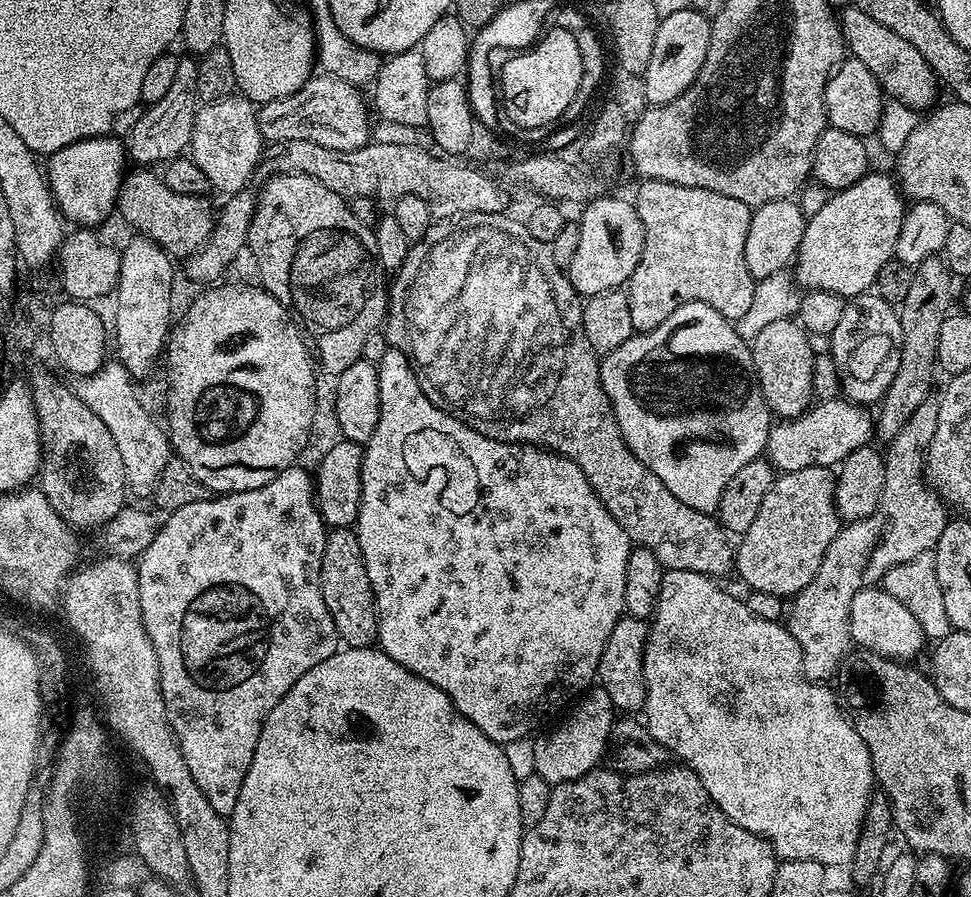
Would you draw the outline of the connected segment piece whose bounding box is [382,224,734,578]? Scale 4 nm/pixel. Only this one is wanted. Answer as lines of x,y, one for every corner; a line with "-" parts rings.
484,224
481,228
468,228
465,232
456,232
453,236
446,237
445,240
434,239
432,252
428,252
428,256
424,256
422,245
420,245
420,252
416,252
416,256
407,253
406,262
402,262
400,271
395,273
393,280
396,281
393,284
391,281
390,284
390,303
382,331
388,340
388,347
402,350
402,354
406,354
407,359
410,356
416,356
416,365
412,369
415,371
420,368
416,377
422,390
431,400
441,400
445,405
453,404
453,406
448,406
455,409
472,427
490,438
508,440
511,444
535,444
547,448
550,452
557,452
560,456
569,456
582,470
582,474
586,474
586,482
590,482
590,486
596,491
598,498
606,506
606,510
610,510
610,514
618,522
618,526
622,526
622,530
626,530
633,545
651,550
654,558
658,558
661,568
700,572
709,578
721,578
720,576
733,571
734,548
731,543
728,545
727,538
729,539
729,537
719,519
713,518
707,512
699,512
686,506
686,502
678,502
678,498
674,498
674,494
670,494
670,490
666,490
666,486
662,486
660,479
646,466
642,466
642,462
638,462
638,458
626,446
626,442
622,438
622,430
618,430
618,422
614,418
610,398
606,398
606,390
602,390
601,357
584,337
582,297
568,281
565,269
554,266
549,245
536,244
534,246
533,241
527,235
519,236
516,232
507,232
506,229
499,228
496,224

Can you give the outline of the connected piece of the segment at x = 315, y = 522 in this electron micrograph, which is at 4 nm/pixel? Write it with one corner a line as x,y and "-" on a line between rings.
293,466
282,470
266,486
258,486
254,490
242,490
227,494
216,494
209,500
193,502
181,509
167,513
168,521
159,525
156,537
146,546
146,550
138,557
136,577
138,578
138,594
142,606
142,618
146,626
146,634
154,648
160,671
160,693
168,711
168,721
180,743
182,758
186,758
186,766
198,782
198,790
206,794
206,802
214,806
219,816
231,817
234,806
238,806
238,790
242,790
242,782
250,770
250,762
254,758
254,750
258,746
258,738
270,710
278,706
278,702
306,674
306,670
314,670
318,662
326,662
326,658
338,651
338,637
334,630
334,618
330,618
330,610
326,610
326,602
322,602
320,589
320,571
322,570
322,550
326,550
326,538
329,529
320,517
320,509
316,503
314,476
309,469

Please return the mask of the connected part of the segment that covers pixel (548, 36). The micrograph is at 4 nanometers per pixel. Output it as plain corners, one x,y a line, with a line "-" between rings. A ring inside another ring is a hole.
549,27
531,46
509,55
505,59
505,68
498,75
498,92
502,97
502,112
516,123
517,129
534,126
555,125
559,121
570,102
578,94
578,86
582,82
582,53
578,50
578,42
574,34
565,28

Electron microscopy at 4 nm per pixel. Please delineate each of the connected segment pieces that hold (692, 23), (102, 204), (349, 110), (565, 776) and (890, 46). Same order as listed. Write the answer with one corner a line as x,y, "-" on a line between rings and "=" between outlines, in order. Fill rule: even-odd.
691,6
680,8
677,12
672,12
663,17
658,26
658,35
654,37
654,50
650,54
650,66
646,66
644,71
644,85
646,86
646,98
649,105
665,104
674,102
690,85
694,78
702,70
702,62
706,62
706,50
710,50
710,30
712,21
703,11
697,10
=
105,134
103,136
91,136
85,140
74,142
62,150
51,153
47,157
46,179
48,188
52,192
55,205
59,214
67,223
72,226
79,226
84,230
92,230
107,218
111,212
115,213
120,198
120,185
123,184
126,175
124,160
126,161
126,148
123,143
115,140
115,135
=
327,74
313,75
312,79
304,83
294,94
286,98
278,98
269,104
259,105
260,132
263,139
272,144
285,144
291,140
309,140
318,142
318,146
326,146
330,150
353,152
370,140
370,121
368,122
370,108
368,104
364,105
360,94
362,94
361,89
351,85
350,82
344,82
340,78
=
599,686
587,689
575,701
572,713
565,718
564,724
557,726
545,736
537,735
534,739
534,766
536,775
550,784
565,784
582,778
590,769
597,767
605,759
608,751
608,739
614,719
614,709
610,694
=
848,6
844,13
841,11
838,23
840,33
844,36
845,49
855,60
862,62
862,66
866,66
870,74
874,74
880,87
893,101
917,110
931,109
937,103
937,78
931,66
922,58
922,54
918,54
918,50
914,50
914,46
910,46
906,38
898,38
894,30
886,30
882,22
874,22
870,14
862,14
862,10
858,10
855,6

